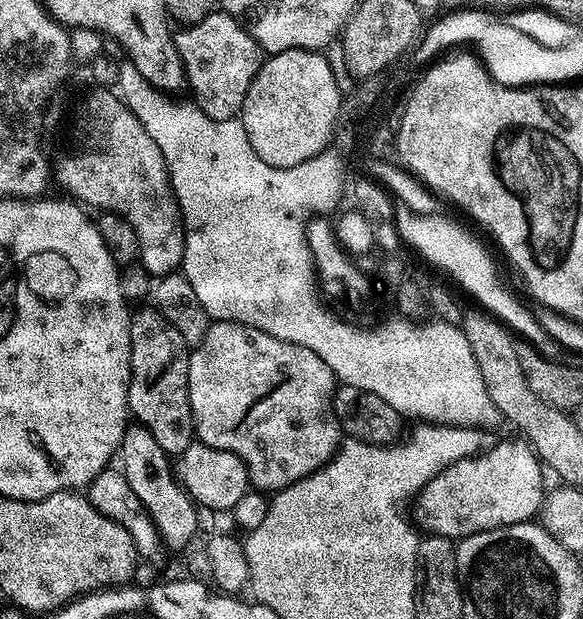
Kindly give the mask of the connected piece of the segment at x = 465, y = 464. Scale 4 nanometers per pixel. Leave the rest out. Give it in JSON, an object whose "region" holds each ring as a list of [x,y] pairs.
{"region":[[[522,439],[499,441],[473,457],[453,463],[419,493],[417,506],[430,532],[437,537],[462,539],[506,525],[520,525],[540,516],[545,504],[545,465]]]}

